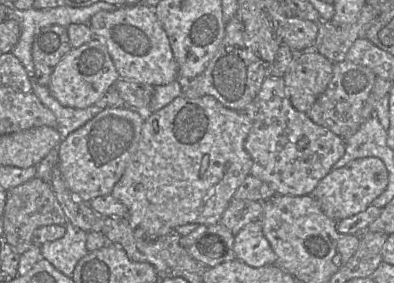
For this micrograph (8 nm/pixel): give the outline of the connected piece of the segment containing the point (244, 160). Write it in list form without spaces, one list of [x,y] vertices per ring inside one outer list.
[[[180,95],[163,108],[147,114],[136,149],[111,192],[127,207],[127,220],[135,236],[153,242],[178,226],[219,222],[237,188],[250,174],[253,161],[244,143],[251,127],[247,113],[229,109],[210,95],[198,98]]]

